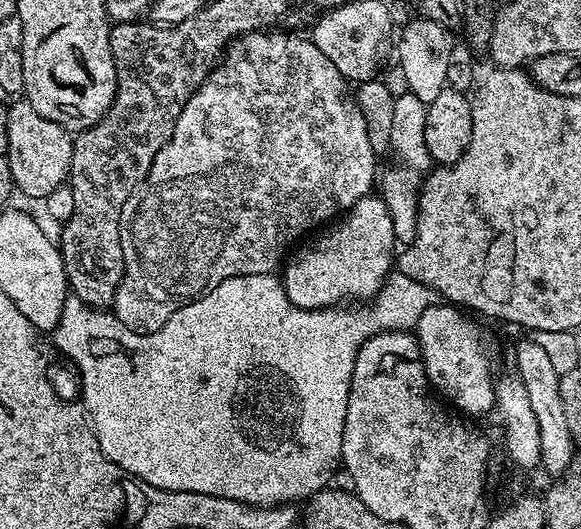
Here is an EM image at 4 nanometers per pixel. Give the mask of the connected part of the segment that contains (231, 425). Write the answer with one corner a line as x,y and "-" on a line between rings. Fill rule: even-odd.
399,269
394,270
390,274
387,285
382,287
375,296
376,302
372,304
373,311
369,305
361,305
358,311
344,311
344,306
338,305
335,307
326,307
320,311
308,311
307,309
299,309
292,307
289,304
289,298
285,293
284,286
279,285
279,279
276,274
270,273
260,277
251,275
241,275
239,277
229,277
227,281
223,281
219,285
215,285
211,293
206,293
199,299
193,300
192,303
183,305
175,313
171,313
171,317
161,326
158,331
152,331
150,335
141,335
138,331
127,329
127,325
118,322
117,316
105,309
98,309
96,307
88,307
86,303
81,303
72,297
66,298
65,307
62,309
61,319
58,321
55,328
55,335
57,335
57,347
70,359
71,362
77,366
77,371
81,374
81,395
83,406
89,416
89,421
93,425
93,431
97,434
98,439
101,440
101,448
103,453
115,465
119,465
119,469
123,469
127,474
133,475
136,479
141,479
147,485
155,485
159,489
167,489
168,491
190,491
191,493
211,493
215,497
227,497
234,499
240,503
253,505
255,507
279,507
282,505
293,505
300,501
308,500
309,496
317,491
323,491
326,487
334,482
333,474
336,473
337,467
342,466
341,450
343,449
343,425
345,424
345,414
347,413
347,397
349,396
349,386
351,385
351,373
355,369
355,357
359,353
359,349
367,340
376,335
380,335
382,331
409,331
416,328
419,317
423,317
423,313
427,313
427,309
434,302
434,292
429,288
423,286
419,281
415,281
411,277
407,277

